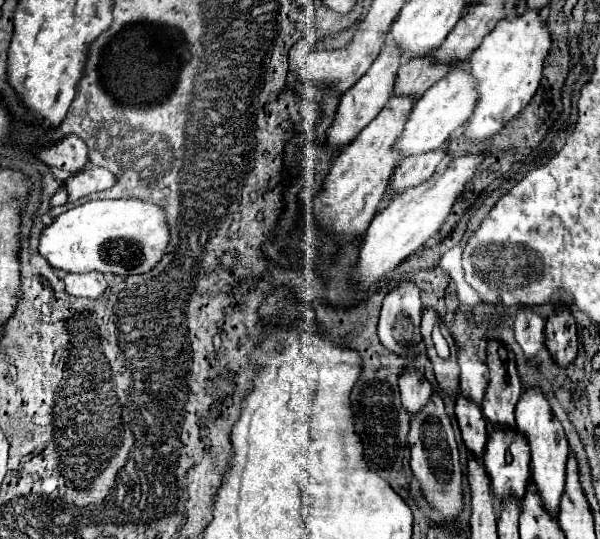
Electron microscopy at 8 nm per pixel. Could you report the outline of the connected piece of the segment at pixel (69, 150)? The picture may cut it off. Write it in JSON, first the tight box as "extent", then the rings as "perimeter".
{"extent":[35,135,89,173],"perimeter":[[[69,135],[69,139],[63,139],[61,143],[47,149],[37,149],[35,153],[47,165],[65,169],[69,173],[79,173],[89,163],[87,145],[77,135]]]}

